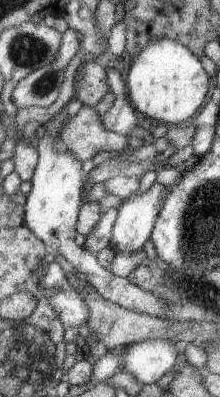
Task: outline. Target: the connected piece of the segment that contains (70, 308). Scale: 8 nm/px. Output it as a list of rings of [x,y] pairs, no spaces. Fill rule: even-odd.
[[[75,290],[56,292],[51,298],[51,306],[55,309],[59,320],[65,328],[79,328],[90,317],[89,307],[83,297]]]

